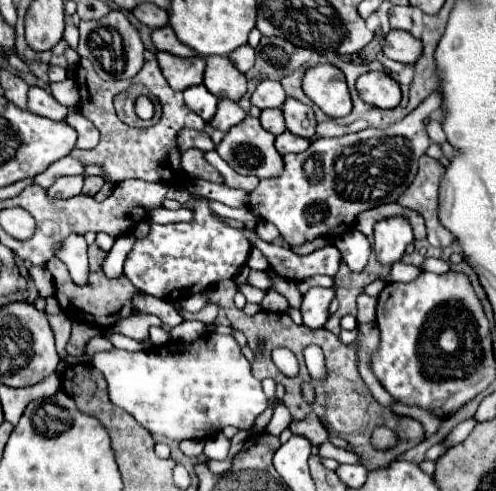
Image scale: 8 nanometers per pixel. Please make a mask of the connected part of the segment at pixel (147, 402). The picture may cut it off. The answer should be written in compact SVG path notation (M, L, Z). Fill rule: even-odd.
M208 334L194 342L170 342L156 350L144 352L126 352L112 348L110 352L96 352L92 358L92 366L98 368L106 382L110 400L130 412L138 424L142 424L148 432L164 436L168 440L184 440L196 438L202 440L208 432L222 430L226 426L236 428L252 428L254 420L266 410L268 398L262 392L260 380L256 380L250 372L250 362L240 352L238 342L232 336Z

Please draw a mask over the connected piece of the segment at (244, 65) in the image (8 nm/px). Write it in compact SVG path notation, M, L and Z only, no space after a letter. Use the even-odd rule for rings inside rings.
M244 44L244 46L236 48L228 58L232 60L232 64L234 64L240 72L246 74L246 72L254 66L254 48L252 48L250 44Z

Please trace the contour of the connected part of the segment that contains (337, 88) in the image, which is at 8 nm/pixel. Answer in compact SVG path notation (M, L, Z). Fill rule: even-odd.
M318 64L304 74L302 88L306 96L332 118L344 118L352 112L352 98L344 74L332 64Z

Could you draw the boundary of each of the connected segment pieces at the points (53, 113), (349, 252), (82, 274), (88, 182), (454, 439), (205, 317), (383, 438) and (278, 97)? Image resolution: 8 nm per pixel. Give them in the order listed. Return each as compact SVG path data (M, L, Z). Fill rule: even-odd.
M32 86L28 92L28 110L38 116L50 118L50 120L64 120L68 114L66 106L56 102L50 92L46 92L38 86Z
M348 230L344 236L338 236L334 240L334 246L340 250L342 258L346 260L346 264L354 272L364 270L364 266L368 262L368 256L372 252L372 246L370 246L368 238L358 230Z
M70 234L62 248L56 252L56 256L68 266L70 276L74 282L78 284L86 284L88 282L88 256L86 256L88 244L84 240L84 236L80 234Z
M86 176L82 194L86 194L86 196L94 196L102 186L104 186L104 178L100 178L100 176Z
M474 418L463 421L451 431L451 433L446 437L443 443L448 447L459 444L468 437L476 424L477 422Z
M206 304L200 312L196 312L196 314L190 314L190 312L184 312L184 310L180 310L180 314L186 318L186 320L200 320L200 322L204 322L204 324L212 324L214 320L216 320L216 316L218 316L218 306L216 304Z
M384 426L377 427L372 432L372 446L376 450L390 450L396 446L396 442L398 442L396 434Z
M264 80L256 86L254 94L252 94L252 104L258 106L260 110L266 108L280 108L286 100L286 92L282 88L280 82L274 80Z

